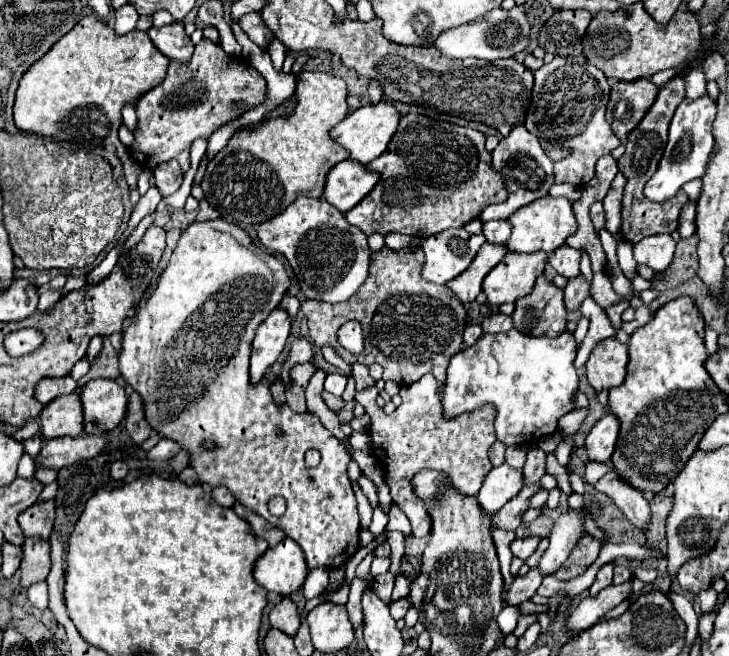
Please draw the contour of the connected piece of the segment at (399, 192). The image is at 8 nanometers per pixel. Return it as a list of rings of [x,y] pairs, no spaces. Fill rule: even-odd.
[[[411,113],[401,117],[397,135],[391,139],[387,151],[367,167],[369,171],[381,173],[381,179],[359,205],[345,213],[347,221],[351,225],[357,225],[367,235],[405,233],[411,237],[429,237],[451,227],[463,227],[471,219],[477,219],[487,205],[503,203],[507,199],[505,183],[493,169],[491,153],[485,149],[485,135],[477,129],[437,121],[427,115]]]

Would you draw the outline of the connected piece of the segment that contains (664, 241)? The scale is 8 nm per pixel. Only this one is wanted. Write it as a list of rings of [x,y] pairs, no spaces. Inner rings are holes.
[[[651,235],[643,239],[639,245],[633,245],[637,263],[649,265],[655,273],[663,271],[673,261],[675,239],[671,235]]]

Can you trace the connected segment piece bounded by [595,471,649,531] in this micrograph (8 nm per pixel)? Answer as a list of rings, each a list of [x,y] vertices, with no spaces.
[[[609,471],[603,475],[597,483],[595,489],[605,493],[607,497],[613,499],[613,503],[625,513],[625,517],[637,527],[637,529],[647,529],[649,521],[649,501],[645,499],[645,493],[631,487],[617,471]]]

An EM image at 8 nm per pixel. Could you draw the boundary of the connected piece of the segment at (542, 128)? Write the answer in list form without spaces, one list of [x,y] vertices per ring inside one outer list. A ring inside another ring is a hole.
[[[583,53],[569,57],[555,57],[535,71],[535,87],[531,107],[527,111],[525,127],[539,137],[543,149],[571,147],[573,153],[555,163],[555,183],[571,183],[575,187],[587,185],[595,175],[599,157],[611,153],[621,145],[611,125],[605,121],[611,85],[603,71],[587,61]]]

